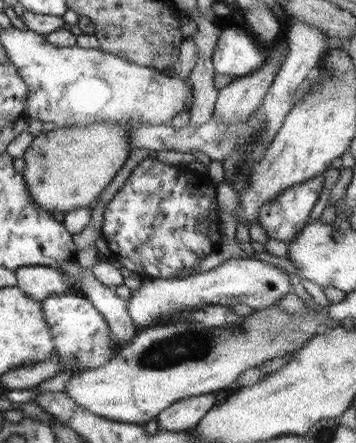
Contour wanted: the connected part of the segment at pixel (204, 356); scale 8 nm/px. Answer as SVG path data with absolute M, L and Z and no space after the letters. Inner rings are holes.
M306 303L305 306L309 309L309 316L306 318L290 318L282 314L275 304L260 310L250 310L244 315L241 325L229 325L212 331L205 331L203 327L189 320L167 326L148 326L139 330L130 342L119 345L117 354L108 363L76 371L66 383L64 393L88 413L94 413L108 421L146 425L174 402L226 390L244 371L302 349L312 337L323 330L323 319L316 313L316 307L309 307Z

